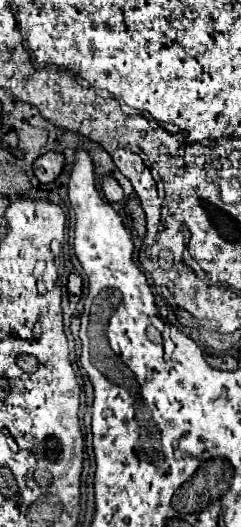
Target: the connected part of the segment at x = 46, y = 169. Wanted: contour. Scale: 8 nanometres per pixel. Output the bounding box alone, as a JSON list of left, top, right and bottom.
[34,153,64,183]

